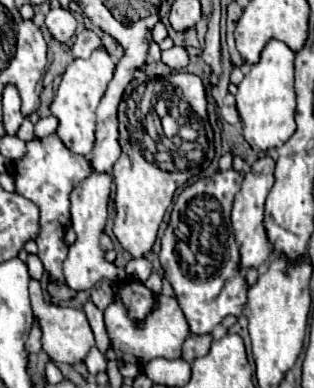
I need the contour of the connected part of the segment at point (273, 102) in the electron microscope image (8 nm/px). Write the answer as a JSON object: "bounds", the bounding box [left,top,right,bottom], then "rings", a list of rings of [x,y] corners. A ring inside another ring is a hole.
{"bounds":[236,41,296,151],"rings":[[[268,41],[262,57],[244,75],[236,93],[236,109],[242,119],[244,139],[254,151],[268,151],[282,147],[296,129],[296,93],[294,93],[294,51],[282,41]]]}

